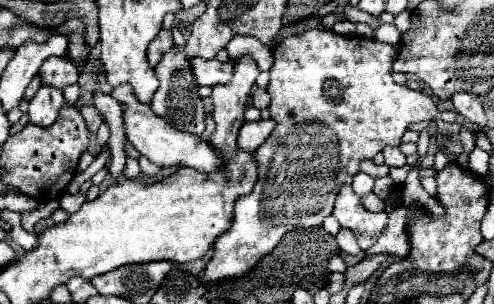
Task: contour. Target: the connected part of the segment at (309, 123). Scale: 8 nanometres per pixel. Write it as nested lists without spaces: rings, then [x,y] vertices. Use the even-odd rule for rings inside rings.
[[[305,30],[281,40],[273,48],[273,58],[275,62],[269,70],[271,80],[267,92],[271,96],[269,112],[277,126],[267,142],[253,154],[259,178],[251,194],[235,200],[231,228],[215,240],[213,258],[199,274],[199,284],[203,286],[221,278],[245,276],[279,244],[285,232],[321,226],[325,216],[333,212],[335,194],[343,184],[351,184],[363,158],[373,158],[385,146],[399,146],[401,136],[411,122],[441,118],[441,112],[425,92],[393,82],[391,68],[397,60],[397,46],[393,44],[363,36],[345,38],[333,30]]]

